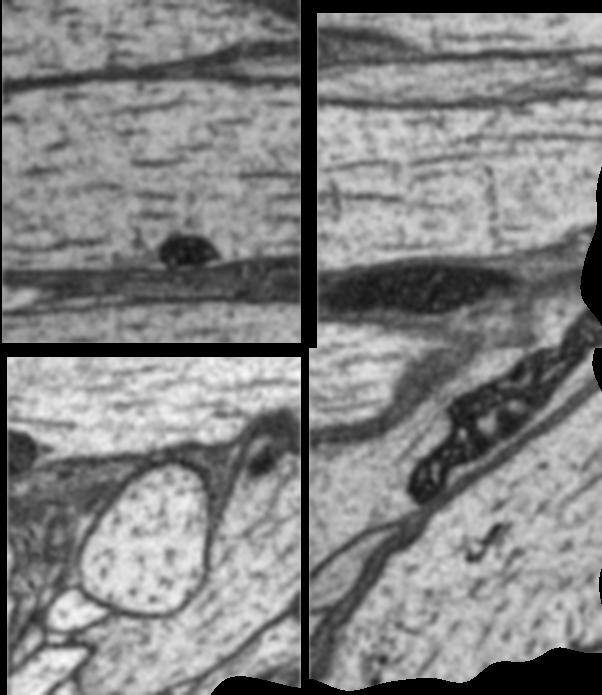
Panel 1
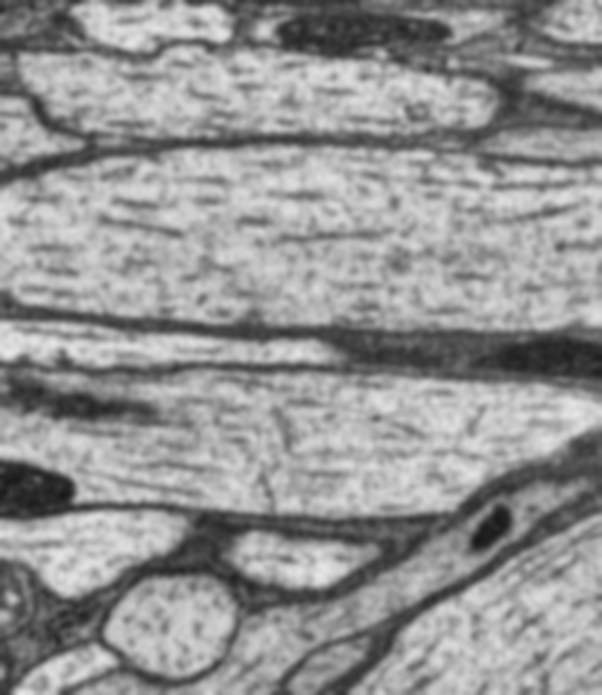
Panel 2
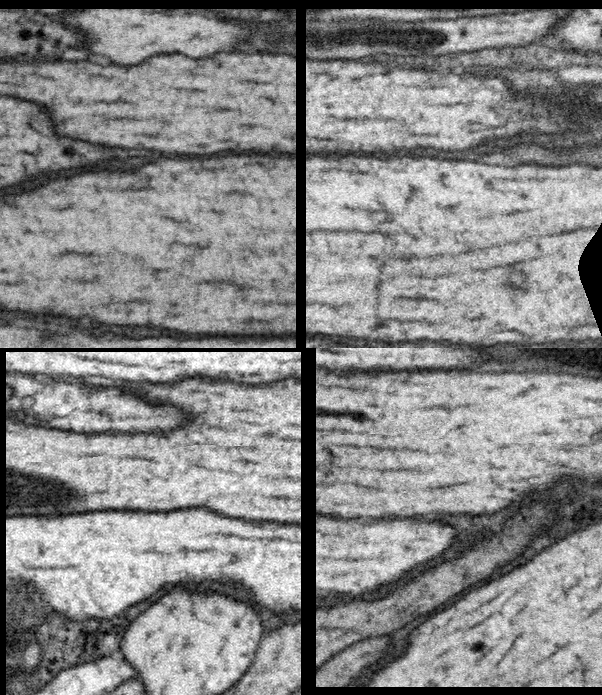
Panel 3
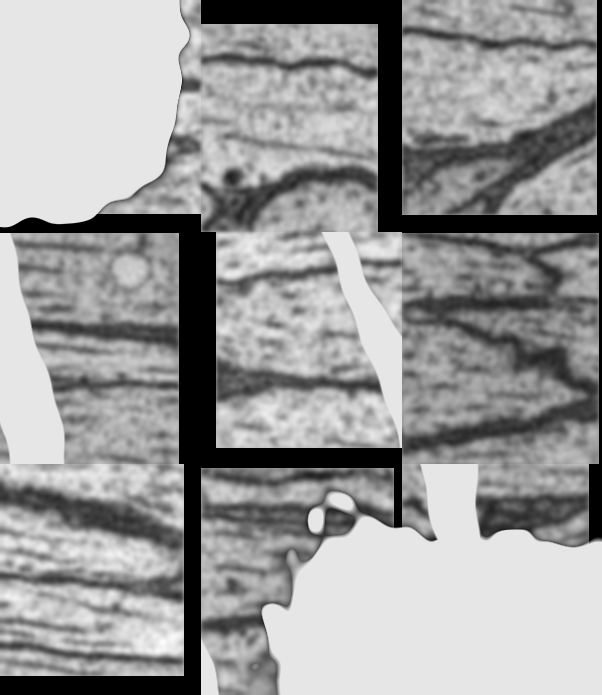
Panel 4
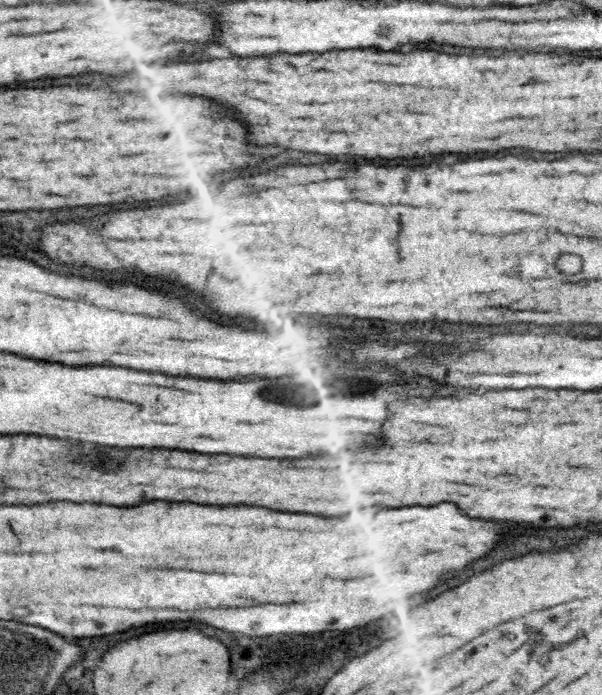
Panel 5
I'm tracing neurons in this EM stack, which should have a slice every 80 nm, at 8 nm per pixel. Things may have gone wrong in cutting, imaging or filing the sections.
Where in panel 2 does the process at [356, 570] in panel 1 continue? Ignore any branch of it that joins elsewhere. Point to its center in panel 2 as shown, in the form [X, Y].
[329, 666]

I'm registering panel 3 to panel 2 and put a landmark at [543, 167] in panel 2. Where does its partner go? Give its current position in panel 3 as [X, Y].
[527, 175]

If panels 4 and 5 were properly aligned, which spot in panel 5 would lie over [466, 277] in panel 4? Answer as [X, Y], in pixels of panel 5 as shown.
[93, 44]

